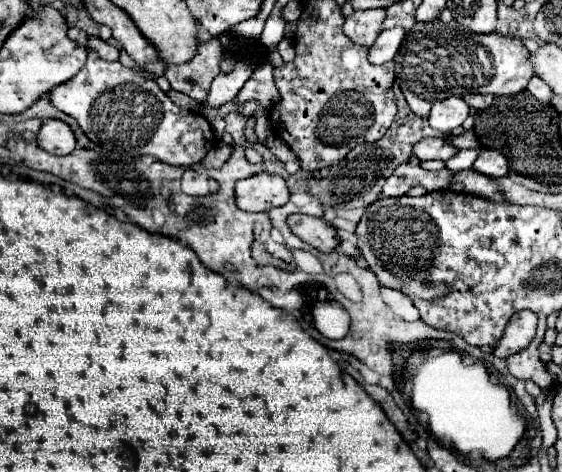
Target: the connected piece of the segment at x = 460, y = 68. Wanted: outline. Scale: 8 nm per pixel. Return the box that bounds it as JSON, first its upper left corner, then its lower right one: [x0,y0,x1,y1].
[395,20,533,118]

